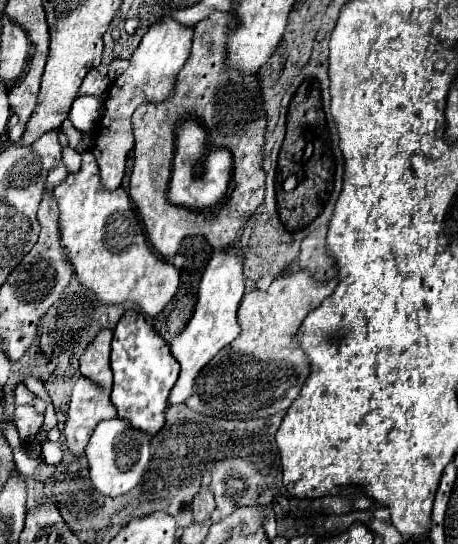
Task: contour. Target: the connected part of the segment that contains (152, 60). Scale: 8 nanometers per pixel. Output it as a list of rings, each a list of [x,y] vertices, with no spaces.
[[[173,18],[157,20],[149,26],[141,44],[133,52],[129,60],[129,68],[119,78],[113,80],[111,90],[105,98],[105,116],[99,124],[101,130],[97,130],[99,136],[95,144],[95,158],[101,170],[101,182],[105,188],[115,190],[121,186],[127,158],[135,146],[133,126],[131,126],[131,116],[135,108],[143,102],[161,102],[169,90],[173,92],[177,72],[183,68],[185,60],[189,58],[191,42],[193,42],[193,26],[179,24]]]

